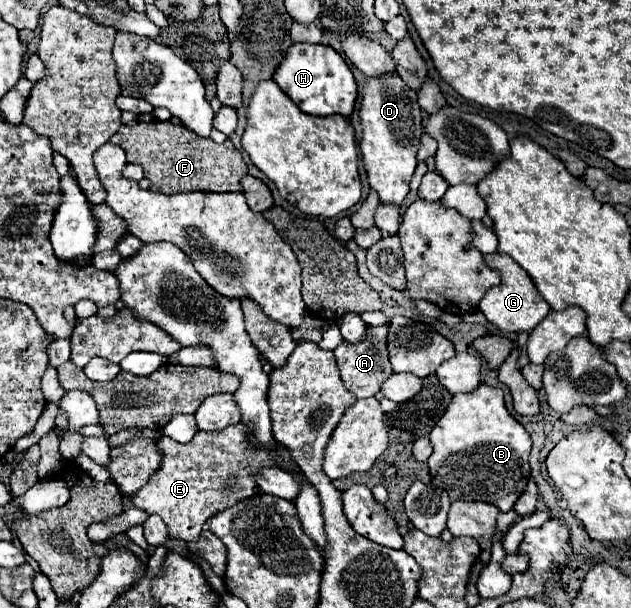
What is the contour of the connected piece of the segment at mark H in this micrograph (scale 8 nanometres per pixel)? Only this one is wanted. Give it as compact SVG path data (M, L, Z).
M294 43L284 55L280 69L272 77L278 87L304 111L310 115L332 115L340 113L348 117L356 103L356 81L346 65L346 61L328 45Z

